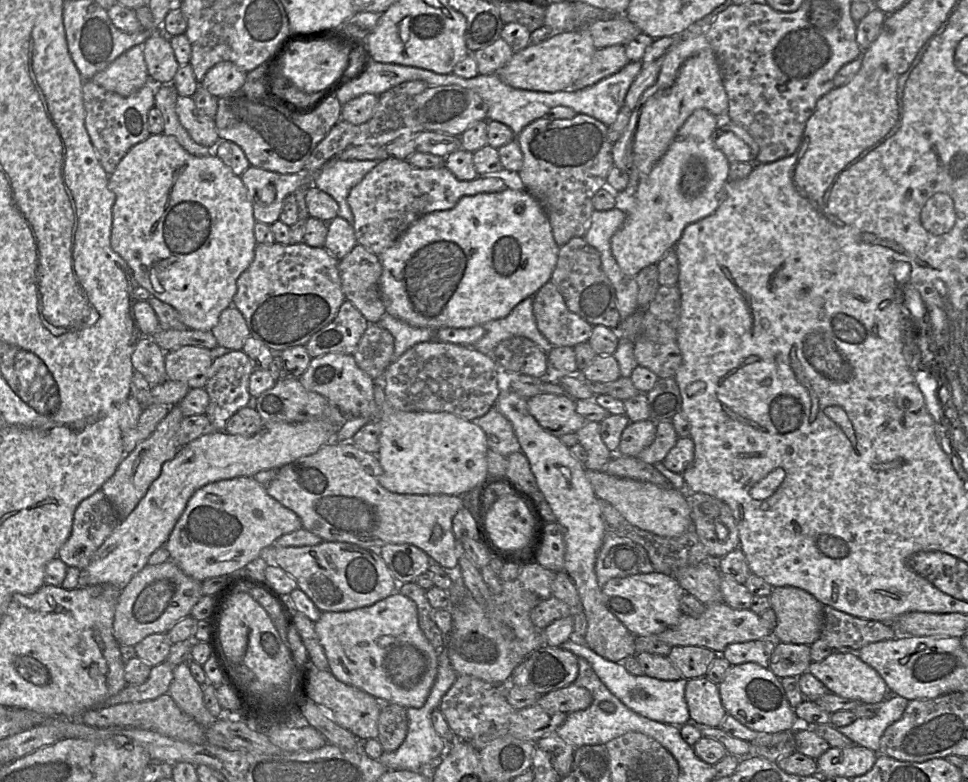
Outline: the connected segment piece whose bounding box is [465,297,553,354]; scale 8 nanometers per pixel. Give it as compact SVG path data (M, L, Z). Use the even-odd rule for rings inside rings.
M528 297L517 304L504 318L493 320L484 326L484 336L473 345L465 345L491 354L496 346L503 340L521 336L535 342L548 353L553 346L539 331L533 314L533 297Z

